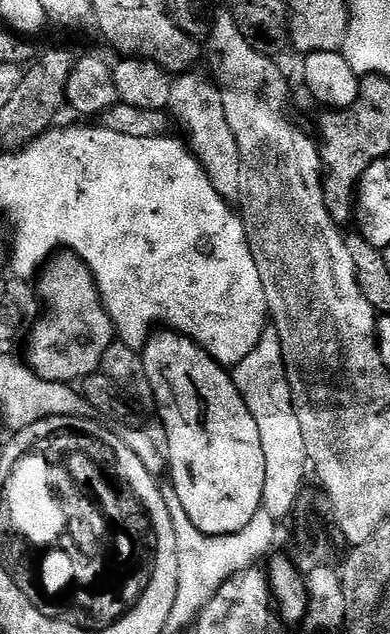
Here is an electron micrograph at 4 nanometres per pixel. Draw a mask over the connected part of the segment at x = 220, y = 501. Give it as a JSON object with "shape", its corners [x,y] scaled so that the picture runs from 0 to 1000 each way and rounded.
{"shape":[[[436,517],[421,519],[415,524],[421,527],[408,527],[410,524],[390,525],[387,532],[377,535],[377,541],[367,544],[362,557],[367,560],[367,585],[387,606],[392,634],[395,639],[408,639],[408,653],[418,658],[418,678],[428,683],[423,721],[433,737],[433,749],[438,748],[438,754],[433,754],[436,765],[449,768],[454,782],[464,782],[464,795],[472,798],[485,820],[495,820],[495,826],[505,826],[505,833],[515,833],[515,839],[526,839],[536,845],[605,842],[618,839],[618,833],[628,833],[628,826],[638,826],[638,820],[649,820],[649,814],[659,814],[659,808],[674,795],[679,707],[669,707],[669,681],[659,681],[659,662],[649,662],[649,650],[638,650],[638,644],[628,637],[618,618],[605,612],[603,598],[587,588],[585,579],[569,577],[556,568],[546,568],[546,562],[528,558],[492,533],[454,527]]]}

